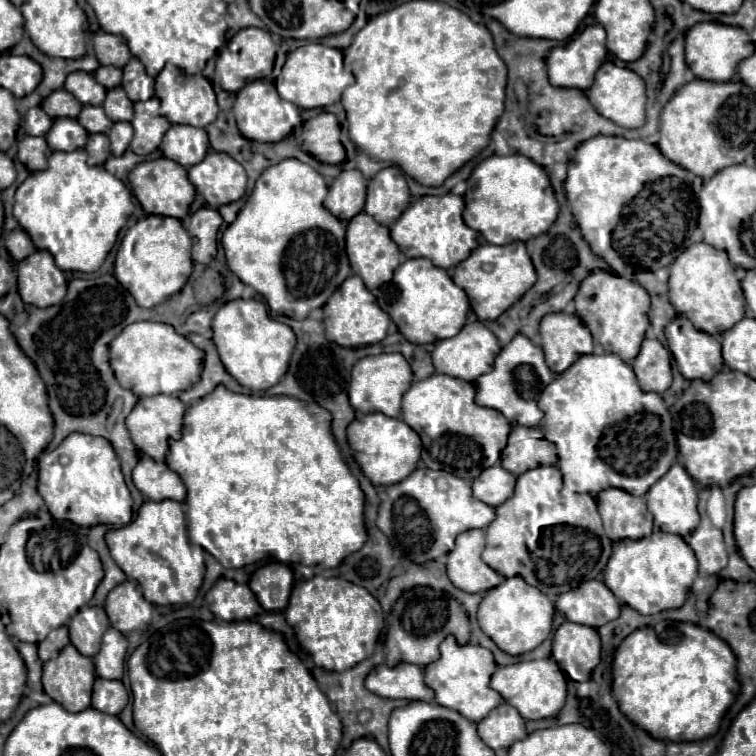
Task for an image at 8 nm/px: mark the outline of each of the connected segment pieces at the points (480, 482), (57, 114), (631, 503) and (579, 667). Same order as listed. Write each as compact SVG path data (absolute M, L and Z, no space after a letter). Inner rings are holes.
M491 466L491 468L483 470L483 474L479 474L479 478L475 478L473 494L481 502L497 508L507 498L511 498L515 482L517 482L517 478L511 472L503 470L501 466Z
M55 90L49 98L43 100L41 108L51 116L51 118L61 118L61 116L69 116L69 118L77 118L79 110L83 108L73 94L67 94L67 90Z
M607 488L597 494L597 508L605 534L611 540L639 540L651 534L653 518L643 498L635 498L619 488Z
M563 622L553 636L553 658L571 680L589 680L593 668L601 662L597 630L575 622Z

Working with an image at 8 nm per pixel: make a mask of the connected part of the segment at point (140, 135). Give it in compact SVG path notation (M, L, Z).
M151 98L147 102L135 104L133 118L135 136L131 140L131 150L135 154L151 154L159 148L163 134L169 130L171 122L159 114L159 98Z

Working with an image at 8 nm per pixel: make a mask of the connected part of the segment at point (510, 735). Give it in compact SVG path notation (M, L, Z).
M507 702L491 710L491 714L477 724L479 738L493 750L509 748L513 742L527 736L525 720L521 714Z

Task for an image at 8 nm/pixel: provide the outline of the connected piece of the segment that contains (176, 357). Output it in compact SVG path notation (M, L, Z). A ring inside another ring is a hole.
M133 322L125 326L109 344L109 352L117 382L137 396L179 394L199 380L205 366L205 352L163 322Z

